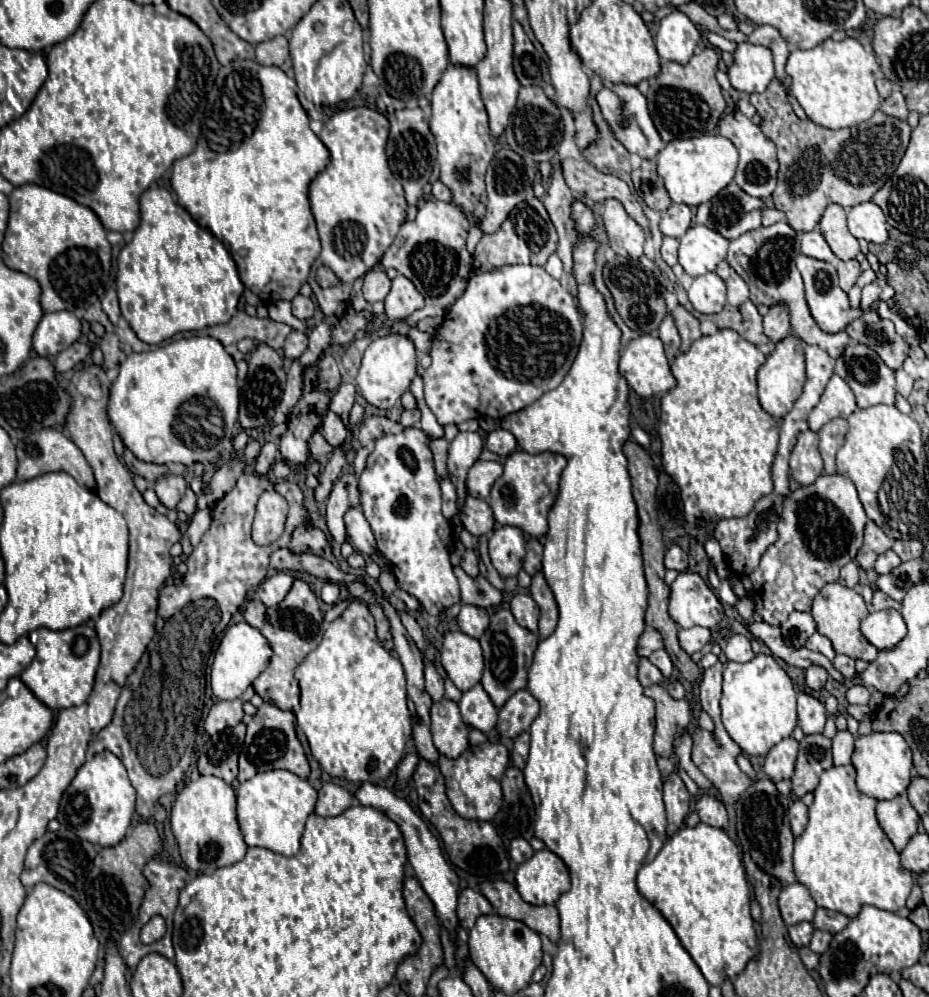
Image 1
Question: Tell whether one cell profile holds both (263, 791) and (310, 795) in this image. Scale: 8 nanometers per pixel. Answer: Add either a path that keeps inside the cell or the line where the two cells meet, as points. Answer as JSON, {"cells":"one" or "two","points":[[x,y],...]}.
{"cells":"one","points":[[282,798],[294,798]]}

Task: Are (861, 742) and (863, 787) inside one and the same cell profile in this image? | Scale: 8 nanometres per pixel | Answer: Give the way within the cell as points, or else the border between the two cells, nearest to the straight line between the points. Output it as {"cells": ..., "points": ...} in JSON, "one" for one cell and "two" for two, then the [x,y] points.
{"cells":"one","points":[[875,774]]}

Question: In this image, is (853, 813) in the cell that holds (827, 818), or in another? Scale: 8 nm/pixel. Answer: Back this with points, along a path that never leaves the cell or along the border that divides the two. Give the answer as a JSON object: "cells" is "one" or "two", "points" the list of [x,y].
{"cells":"one","points":[[840,818]]}

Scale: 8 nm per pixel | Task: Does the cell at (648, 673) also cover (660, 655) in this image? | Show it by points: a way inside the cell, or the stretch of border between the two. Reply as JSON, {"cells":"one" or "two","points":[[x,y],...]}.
{"cells":"two","points":[[648,658],[648,661],[650,661],[652,665],[655,665],[662,672],[662,675],[665,678]]}

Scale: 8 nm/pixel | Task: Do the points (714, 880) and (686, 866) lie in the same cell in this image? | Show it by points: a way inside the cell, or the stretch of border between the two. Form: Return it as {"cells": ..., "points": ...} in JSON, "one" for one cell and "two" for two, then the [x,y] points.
{"cells":"one","points":[[692,877]]}

